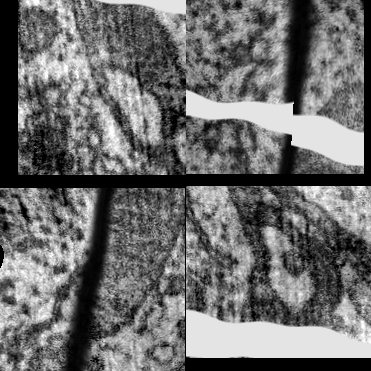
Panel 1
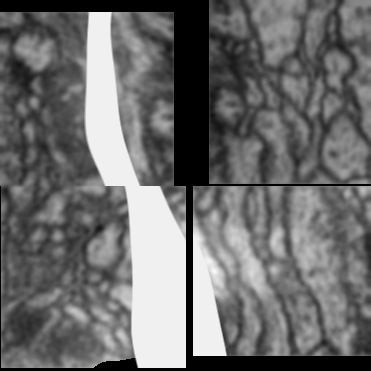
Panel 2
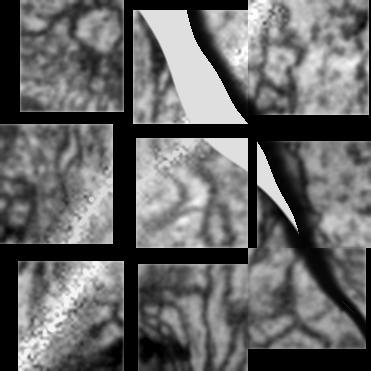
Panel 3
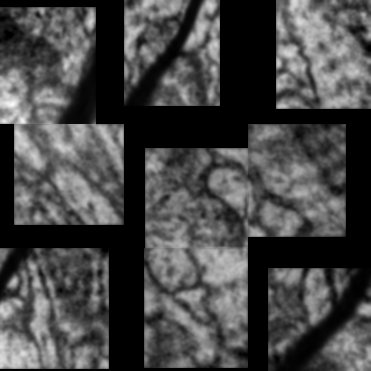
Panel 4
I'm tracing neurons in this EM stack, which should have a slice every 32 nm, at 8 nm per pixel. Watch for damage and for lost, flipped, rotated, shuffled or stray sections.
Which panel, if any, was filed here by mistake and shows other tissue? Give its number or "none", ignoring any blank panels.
1

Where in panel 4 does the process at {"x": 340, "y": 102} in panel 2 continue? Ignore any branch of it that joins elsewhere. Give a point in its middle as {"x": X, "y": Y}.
{"x": 283, "y": 82}

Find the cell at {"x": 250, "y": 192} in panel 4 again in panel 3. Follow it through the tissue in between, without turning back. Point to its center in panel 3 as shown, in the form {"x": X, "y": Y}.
{"x": 267, "y": 274}

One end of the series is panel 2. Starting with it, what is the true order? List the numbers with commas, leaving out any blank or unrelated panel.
2, 3, 4

